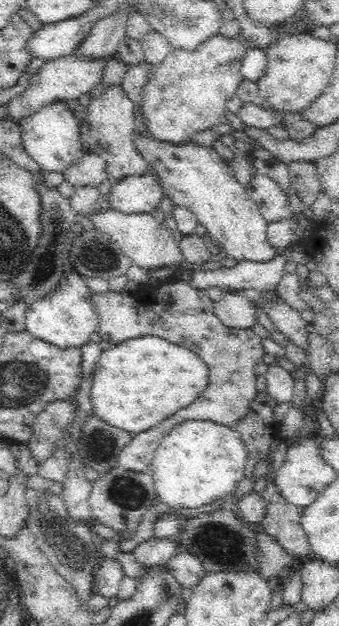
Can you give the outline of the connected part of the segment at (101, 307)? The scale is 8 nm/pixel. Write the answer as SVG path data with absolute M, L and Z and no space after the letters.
M168 277L153 284L139 285L134 291L106 291L94 293L88 289L88 306L98 318L95 332L109 344L116 345L129 339L156 336L177 343L195 353L208 370L208 385L198 397L174 415L154 427L133 434L126 447L120 451L119 465L135 471L149 471L156 449L168 432L187 419L205 419L227 424L240 423L251 409L259 392L256 390L256 367L264 361L266 353L263 336L254 330L228 327L215 314L215 302L206 290L187 283L184 279Z

